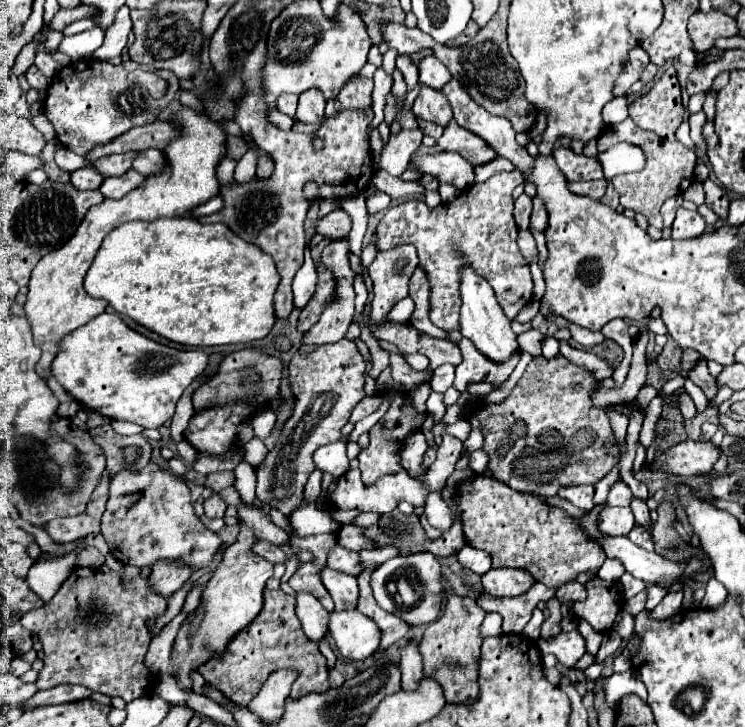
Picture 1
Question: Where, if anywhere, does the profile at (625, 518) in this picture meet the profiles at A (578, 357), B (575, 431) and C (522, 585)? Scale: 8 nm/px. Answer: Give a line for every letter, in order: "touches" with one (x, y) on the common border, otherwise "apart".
A: apart
B: apart
C: apart

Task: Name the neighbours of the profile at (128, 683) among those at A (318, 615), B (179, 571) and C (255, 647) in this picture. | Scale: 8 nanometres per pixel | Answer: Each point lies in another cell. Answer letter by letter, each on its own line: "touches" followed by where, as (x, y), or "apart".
A: apart
B: touches (155, 590)
C: apart

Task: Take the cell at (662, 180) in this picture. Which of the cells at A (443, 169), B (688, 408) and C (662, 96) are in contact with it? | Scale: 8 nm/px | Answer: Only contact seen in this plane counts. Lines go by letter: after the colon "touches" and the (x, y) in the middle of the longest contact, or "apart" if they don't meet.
A: apart
B: apart
C: touches (649, 130)

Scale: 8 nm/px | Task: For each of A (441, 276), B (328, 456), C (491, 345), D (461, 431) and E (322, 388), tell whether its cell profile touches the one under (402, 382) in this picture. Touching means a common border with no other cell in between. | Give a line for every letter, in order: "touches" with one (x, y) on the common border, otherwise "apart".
A: apart
B: apart
C: apart
D: apart
E: apart

